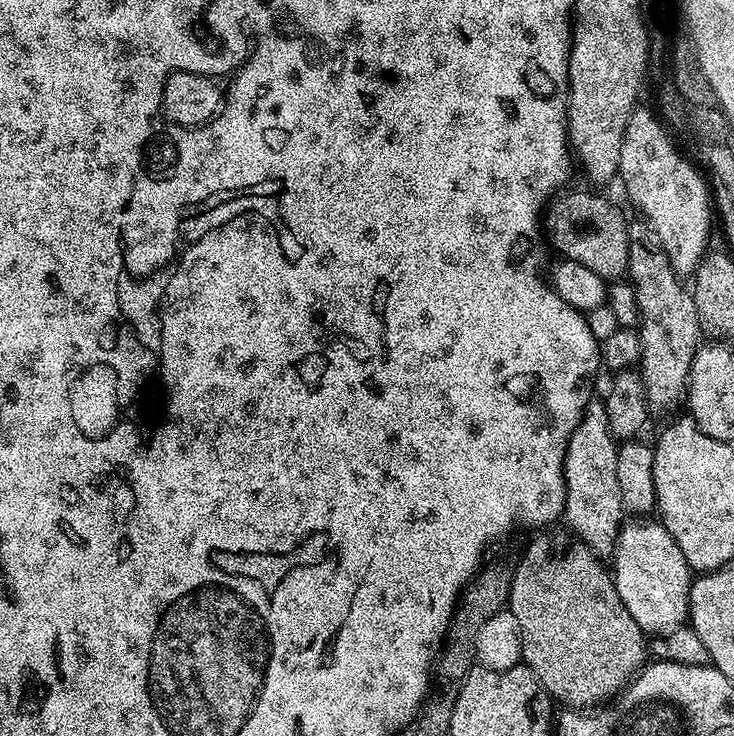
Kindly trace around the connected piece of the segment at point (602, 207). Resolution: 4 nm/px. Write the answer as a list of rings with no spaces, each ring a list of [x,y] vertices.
[[[567,192],[557,195],[543,213],[546,240],[561,252],[563,259],[581,263],[604,281],[619,281],[628,270],[630,224],[606,197],[591,196],[588,192]]]

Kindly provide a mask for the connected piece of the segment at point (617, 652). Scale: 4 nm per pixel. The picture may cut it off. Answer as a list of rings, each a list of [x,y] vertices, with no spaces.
[[[544,536],[530,541],[520,565],[515,565],[507,607],[514,618],[518,618],[523,663],[536,675],[553,701],[560,703],[561,700],[572,710],[591,710],[619,697],[644,667],[650,652],[645,632],[638,622],[634,622],[622,598],[618,598],[609,565],[579,542],[572,542],[564,553],[560,553],[552,549],[551,542]]]

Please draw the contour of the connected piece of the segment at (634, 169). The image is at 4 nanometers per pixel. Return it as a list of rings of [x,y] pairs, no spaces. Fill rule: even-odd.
[[[638,106],[632,112],[630,122],[627,124],[616,176],[631,204],[638,208],[646,218],[645,223],[649,231],[655,237],[660,248],[667,254],[673,270],[677,272],[677,275],[690,276],[696,271],[708,250],[706,246],[712,220],[714,224],[712,198],[703,173],[676,150],[667,133],[669,134],[669,131],[656,114],[654,116],[644,106]]]

